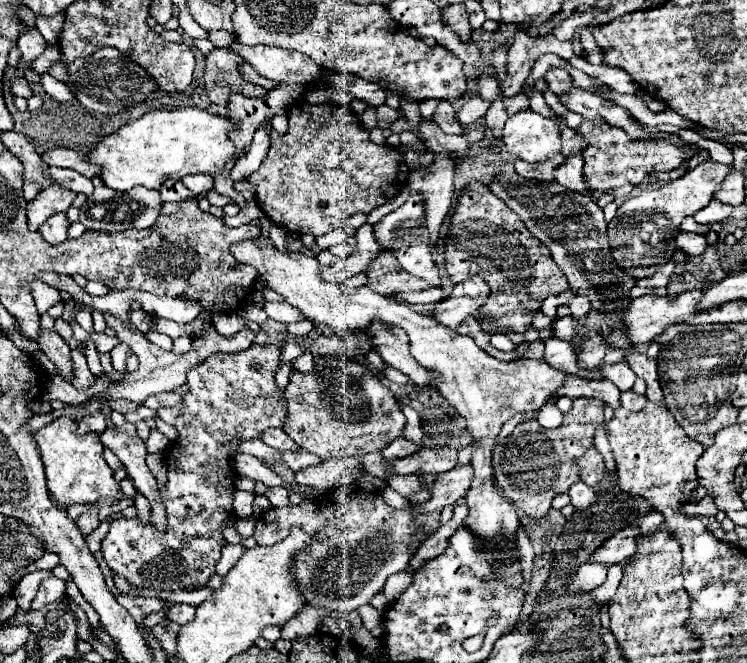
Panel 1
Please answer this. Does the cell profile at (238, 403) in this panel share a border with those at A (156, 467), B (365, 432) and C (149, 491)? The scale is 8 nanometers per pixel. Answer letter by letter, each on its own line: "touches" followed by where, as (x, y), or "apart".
A: touches (166, 472)
B: touches (287, 408)
C: touches (164, 510)

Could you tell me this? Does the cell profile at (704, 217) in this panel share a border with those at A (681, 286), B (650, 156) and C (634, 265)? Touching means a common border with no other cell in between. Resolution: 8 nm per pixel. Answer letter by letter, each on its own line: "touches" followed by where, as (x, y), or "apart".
A: apart
B: apart
C: touches (702, 207)

